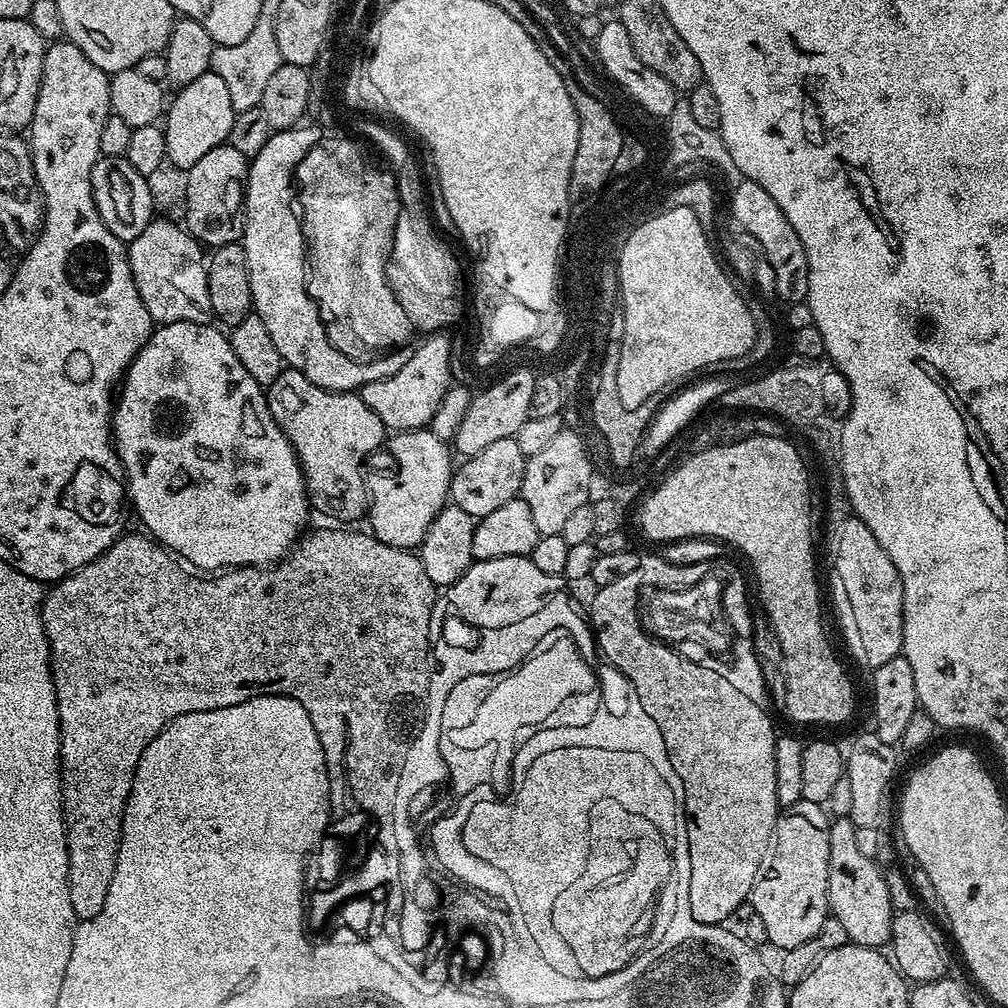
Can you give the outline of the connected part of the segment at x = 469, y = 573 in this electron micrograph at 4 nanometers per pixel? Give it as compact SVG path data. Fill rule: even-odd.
M503 556L502 558L490 558L489 560L476 560L466 570L466 574L462 574L462 578L458 578L458 582L454 582L446 590L448 596L448 604L456 611L455 619L461 625L466 626L466 618L470 616L478 616L472 612L472 608L482 608L480 604L488 604L486 608L490 608L490 604L496 604L496 608L500 604L506 602L526 602L524 606L524 616L520 618L512 618L518 610L518 606L506 608L506 616L510 616L510 624L508 626L500 626L500 628L510 628L510 632L520 632L520 624L524 625L524 621L528 621L530 614L534 611L534 598L539 594L539 584L552 584L554 577L550 574L542 574L542 570L538 570L538 566L534 566L534 562L528 556Z

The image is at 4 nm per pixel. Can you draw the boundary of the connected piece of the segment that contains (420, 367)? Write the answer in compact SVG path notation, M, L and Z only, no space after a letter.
M429 334L415 345L409 355L406 366L398 370L390 378L382 378L378 382L370 382L365 388L359 389L359 396L374 414L384 423L385 429L405 432L415 428L427 428L431 425L434 414L446 394L453 379L448 363L452 360L452 344L444 334Z

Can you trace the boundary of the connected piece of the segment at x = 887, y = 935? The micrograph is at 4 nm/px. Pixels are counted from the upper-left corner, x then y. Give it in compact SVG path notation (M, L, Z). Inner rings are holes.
M836 818L830 823L828 906L831 915L842 922L851 943L883 949L891 941L894 905L890 890L880 867L862 854L858 829L847 818Z

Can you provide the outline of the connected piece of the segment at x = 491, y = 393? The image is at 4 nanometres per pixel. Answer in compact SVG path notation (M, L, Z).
M520 368L517 372L512 372L509 376L501 378L497 384L492 384L489 388L484 388L481 392L477 391L472 397L470 410L466 410L466 418L462 418L462 426L458 426L458 434L454 441L454 448L457 453L461 452L461 457L467 458L486 450L486 446L491 446L493 442L499 442L502 438L515 438L518 430L526 423L530 416L530 397L534 394L534 382L537 373Z

